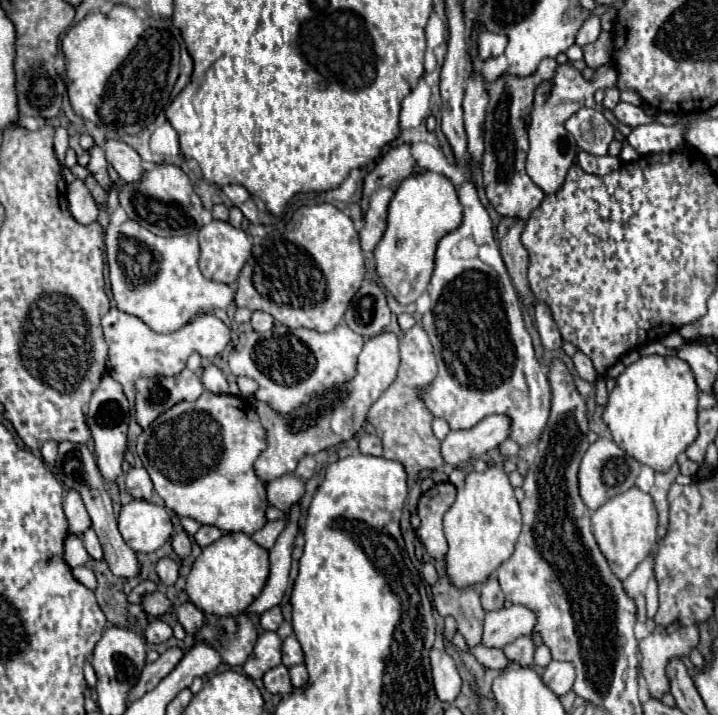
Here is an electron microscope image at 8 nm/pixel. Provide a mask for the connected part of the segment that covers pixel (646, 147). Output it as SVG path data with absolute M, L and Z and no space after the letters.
M680 119L676 125L668 127L658 121L634 127L632 133L626 137L626 141L640 153L662 153L662 151L674 151L682 143L684 133L684 121Z

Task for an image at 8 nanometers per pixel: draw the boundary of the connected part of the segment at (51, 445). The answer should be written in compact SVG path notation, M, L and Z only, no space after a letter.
M46 441L46 443L44 443L44 447L42 447L40 451L42 451L42 459L44 459L48 465L52 465L52 463L56 461L58 443L56 443L56 441Z

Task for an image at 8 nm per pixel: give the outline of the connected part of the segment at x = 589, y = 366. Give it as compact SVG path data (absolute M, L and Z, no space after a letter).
M577 351L574 357L572 357L572 361L574 368L581 379L588 382L596 380L596 371L588 356L584 355L581 351Z

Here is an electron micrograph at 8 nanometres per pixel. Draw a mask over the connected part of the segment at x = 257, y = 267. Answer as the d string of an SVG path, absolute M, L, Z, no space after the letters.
M330 203L300 207L282 237L282 247L272 235L254 245L238 277L236 305L266 311L286 327L332 331L364 279L364 253L352 219Z

